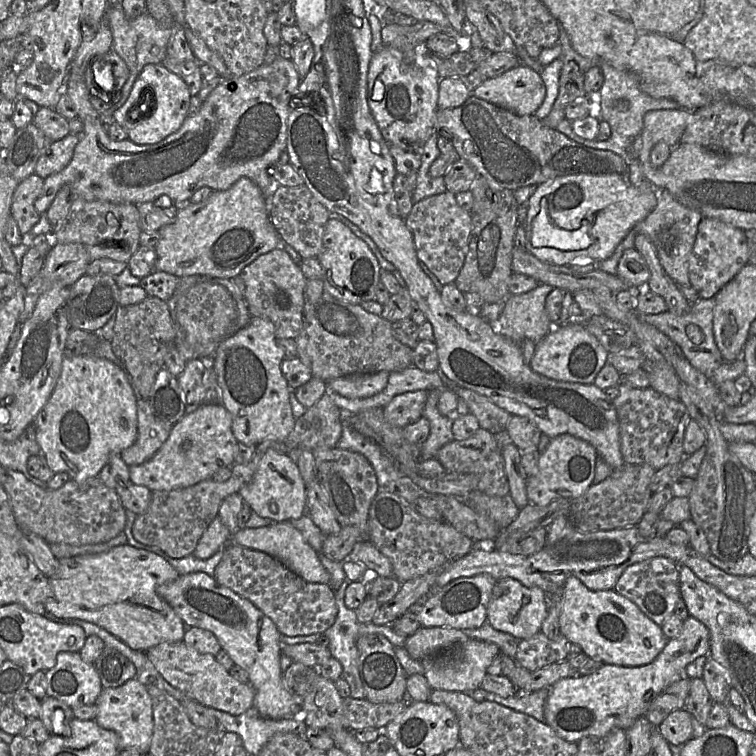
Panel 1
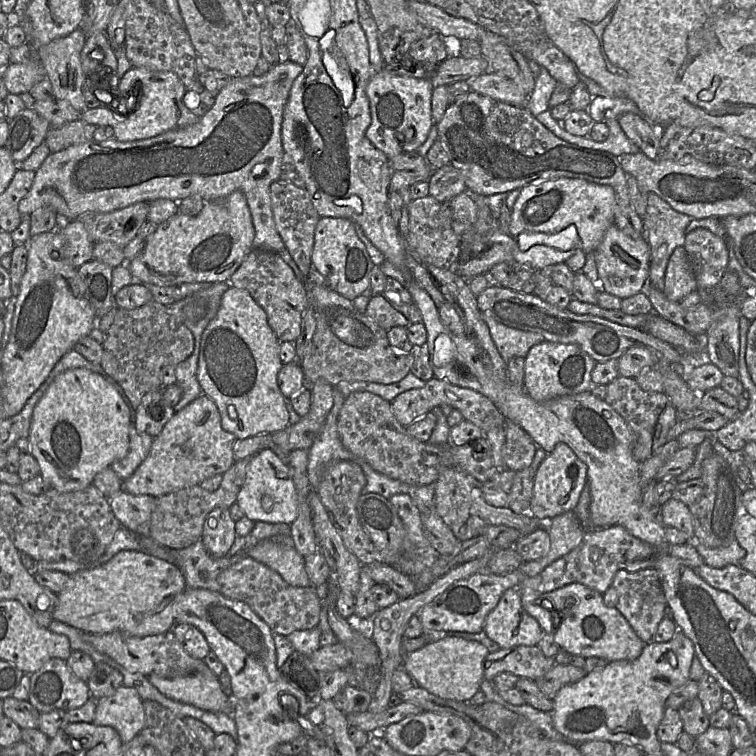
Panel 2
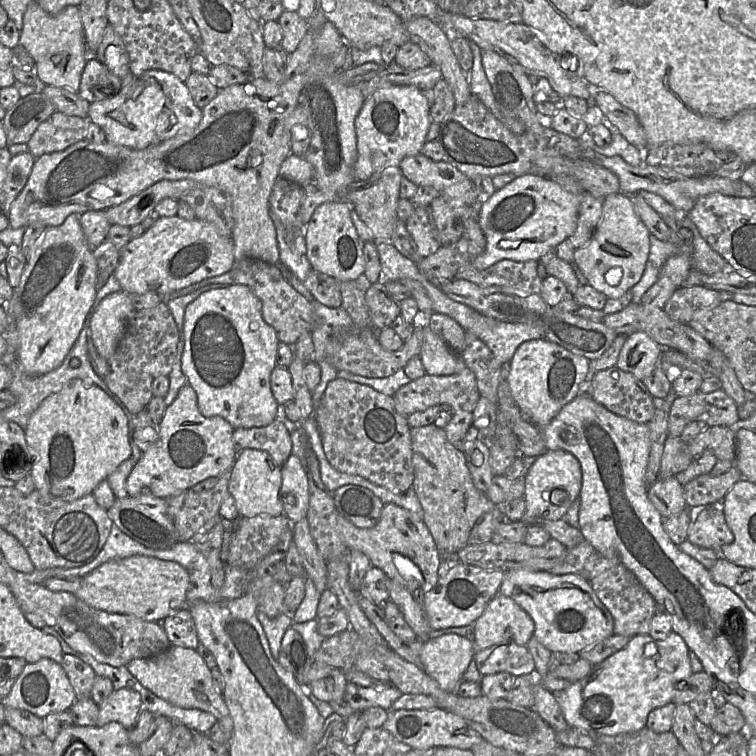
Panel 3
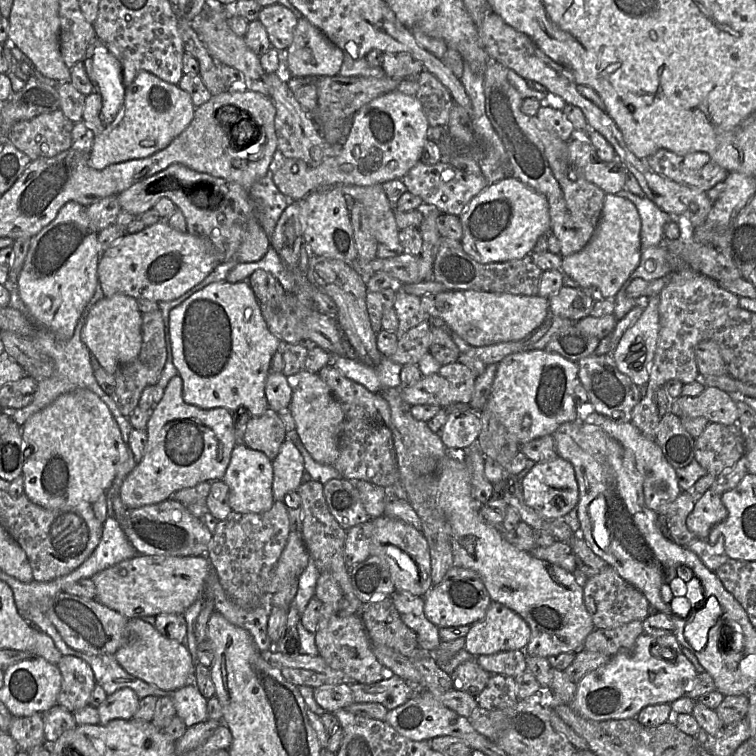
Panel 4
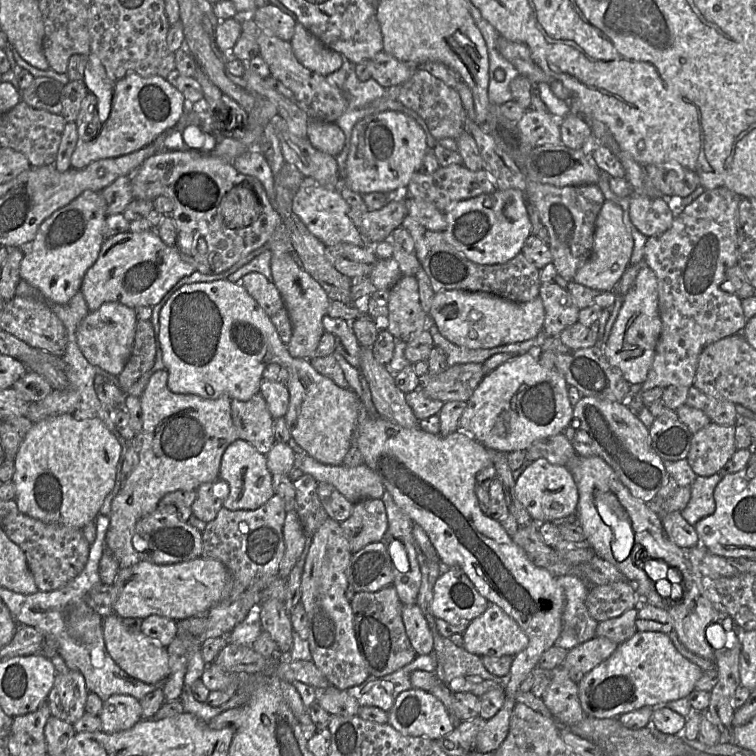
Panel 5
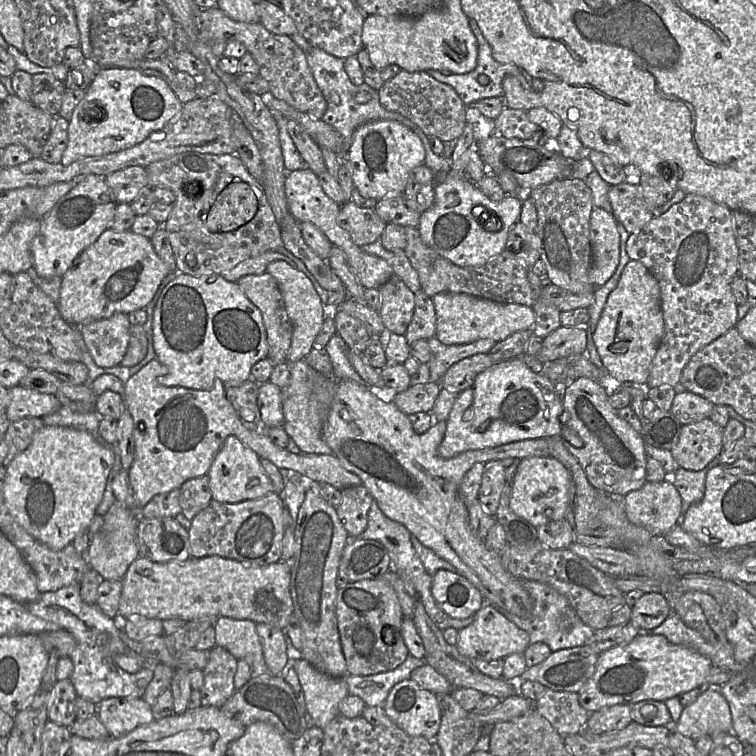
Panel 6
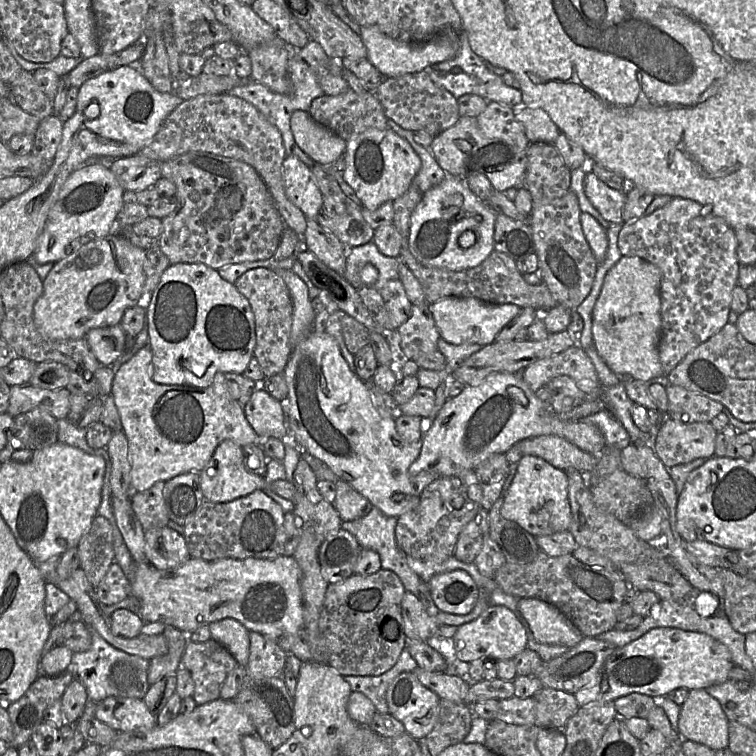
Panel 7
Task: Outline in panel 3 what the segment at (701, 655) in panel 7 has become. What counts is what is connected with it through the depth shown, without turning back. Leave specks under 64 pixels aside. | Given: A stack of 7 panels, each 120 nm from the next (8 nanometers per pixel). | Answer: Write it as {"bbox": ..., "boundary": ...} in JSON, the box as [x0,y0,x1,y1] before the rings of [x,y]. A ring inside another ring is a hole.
{"bbox":[555,631,692,736],"boundary":[[[672,631],[664,640],[641,634],[555,698],[571,728],[613,736],[646,727],[649,713],[672,702],[676,691],[681,691],[677,683],[692,674],[689,648],[679,634]]]}

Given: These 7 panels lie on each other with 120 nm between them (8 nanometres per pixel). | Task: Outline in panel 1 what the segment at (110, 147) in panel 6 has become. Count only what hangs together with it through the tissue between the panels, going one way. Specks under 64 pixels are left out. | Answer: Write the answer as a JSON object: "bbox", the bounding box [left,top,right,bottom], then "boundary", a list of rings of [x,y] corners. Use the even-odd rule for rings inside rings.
{"bbox":[111,64,190,145],"boundary":[[[147,64],[133,84],[125,105],[111,114],[112,122],[119,124],[127,133],[128,139],[139,145],[156,144],[176,132],[189,115],[190,91],[185,81],[162,64]]]}

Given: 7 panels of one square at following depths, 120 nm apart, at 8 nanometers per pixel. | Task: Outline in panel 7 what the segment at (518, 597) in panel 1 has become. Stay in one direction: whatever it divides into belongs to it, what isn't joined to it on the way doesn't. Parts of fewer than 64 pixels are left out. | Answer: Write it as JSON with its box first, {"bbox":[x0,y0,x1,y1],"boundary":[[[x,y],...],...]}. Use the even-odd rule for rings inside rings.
{"bbox":[452,605,528,664],"boundary":[[[489,605],[478,618],[459,626],[452,639],[459,664],[481,659],[513,659],[527,648],[527,643],[528,636],[522,617],[500,605]]]}

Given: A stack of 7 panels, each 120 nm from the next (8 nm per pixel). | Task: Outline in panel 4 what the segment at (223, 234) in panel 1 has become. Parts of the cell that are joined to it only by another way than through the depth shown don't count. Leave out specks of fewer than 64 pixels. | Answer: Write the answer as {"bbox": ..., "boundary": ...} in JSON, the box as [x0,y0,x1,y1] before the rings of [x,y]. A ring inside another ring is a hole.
{"bbox":[98,220,219,302],"boundary":[[[166,220],[137,233],[126,233],[104,251],[98,264],[98,284],[105,298],[117,293],[162,302],[180,297],[219,264],[203,238],[173,229]]]}

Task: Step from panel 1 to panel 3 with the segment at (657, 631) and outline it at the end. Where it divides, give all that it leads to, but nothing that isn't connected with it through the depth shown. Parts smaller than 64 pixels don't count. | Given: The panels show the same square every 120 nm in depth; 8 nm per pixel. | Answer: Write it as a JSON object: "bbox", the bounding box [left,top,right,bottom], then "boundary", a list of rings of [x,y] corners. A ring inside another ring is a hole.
{"bbox":[499,569,614,653],"boundary":[[[513,569],[505,571],[499,593],[511,598],[533,620],[533,636],[552,653],[580,653],[614,634],[614,619],[589,581],[576,574],[556,575],[549,571]]]}

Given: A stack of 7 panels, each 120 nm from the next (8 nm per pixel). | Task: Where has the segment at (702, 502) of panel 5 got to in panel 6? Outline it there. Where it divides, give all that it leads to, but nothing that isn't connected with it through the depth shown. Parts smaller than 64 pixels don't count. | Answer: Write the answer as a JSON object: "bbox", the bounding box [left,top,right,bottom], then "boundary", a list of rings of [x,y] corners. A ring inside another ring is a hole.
{"bbox":[667,459,720,518],"boundary":[[[714,459],[704,470],[690,471],[680,467],[673,475],[668,476],[667,481],[675,486],[682,499],[681,518],[690,506],[703,499],[707,472],[719,464],[720,461]]]}

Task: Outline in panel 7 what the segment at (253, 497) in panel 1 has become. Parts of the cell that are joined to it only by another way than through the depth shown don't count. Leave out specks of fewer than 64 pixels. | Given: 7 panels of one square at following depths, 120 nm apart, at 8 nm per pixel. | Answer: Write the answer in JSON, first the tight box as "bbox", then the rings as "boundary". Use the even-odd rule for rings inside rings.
{"bbox":[199,440,296,507],"boundary":[[[225,440],[225,441],[221,442],[220,444],[218,444],[218,446],[216,447],[212,457],[210,458],[208,463],[205,465],[205,467],[201,470],[201,472],[199,472],[199,474],[200,474],[201,490],[203,492],[205,500],[207,500],[207,501],[210,501],[210,502],[213,502],[213,503],[224,503],[224,502],[229,502],[229,501],[235,500],[237,498],[246,496],[246,495],[252,493],[255,490],[262,490],[262,491],[272,491],[275,494],[277,494],[277,495],[279,495],[279,496],[281,496],[281,497],[283,497],[283,498],[285,498],[287,500],[292,501],[293,502],[293,507],[294,507],[295,496],[296,496],[296,486],[295,486],[295,484],[293,482],[288,481],[288,480],[276,480],[276,481],[273,481],[271,483],[268,483],[268,482],[266,482],[266,480],[265,480],[263,475],[258,475],[256,473],[249,472],[246,469],[245,464],[244,464],[244,456],[243,456],[242,446],[236,444],[232,440]]]}

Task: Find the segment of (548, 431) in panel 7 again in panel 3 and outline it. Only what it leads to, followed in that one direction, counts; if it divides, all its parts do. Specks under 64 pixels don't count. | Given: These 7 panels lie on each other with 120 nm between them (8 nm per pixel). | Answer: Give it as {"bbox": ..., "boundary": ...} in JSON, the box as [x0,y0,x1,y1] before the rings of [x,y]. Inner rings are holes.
{"bbox":[508,339,591,427],"boundary":[[[547,339],[523,342],[510,360],[508,384],[523,416],[537,427],[547,425],[578,394],[580,384],[591,375],[590,360],[573,354]]]}

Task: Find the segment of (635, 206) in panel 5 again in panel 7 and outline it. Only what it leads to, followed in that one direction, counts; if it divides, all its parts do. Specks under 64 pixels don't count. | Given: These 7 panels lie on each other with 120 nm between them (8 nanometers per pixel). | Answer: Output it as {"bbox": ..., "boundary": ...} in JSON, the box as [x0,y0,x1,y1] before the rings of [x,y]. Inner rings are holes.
{"bbox":[584,171,626,225],"boundary":[[[591,171],[585,176],[584,192],[605,220],[622,225],[625,223],[622,213],[626,200],[626,191],[609,187]]]}

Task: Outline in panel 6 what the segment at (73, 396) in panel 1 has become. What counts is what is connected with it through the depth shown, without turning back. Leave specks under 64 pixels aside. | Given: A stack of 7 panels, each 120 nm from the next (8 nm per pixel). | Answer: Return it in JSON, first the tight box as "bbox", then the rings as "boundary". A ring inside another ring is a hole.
{"bbox":[4,426,115,551],"boundary":[[[44,426],[37,431],[28,448],[19,452],[6,468],[4,501],[14,520],[33,538],[54,551],[73,543],[79,533],[88,530],[97,514],[106,489],[107,479],[115,462],[109,444],[100,444],[85,430]]]}

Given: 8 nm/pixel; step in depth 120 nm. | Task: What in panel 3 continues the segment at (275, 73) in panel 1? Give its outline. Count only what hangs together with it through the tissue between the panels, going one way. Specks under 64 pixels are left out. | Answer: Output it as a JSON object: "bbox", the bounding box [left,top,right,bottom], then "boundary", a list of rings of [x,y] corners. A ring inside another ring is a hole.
{"bbox":[7,2,355,265],"boundary":[[[37,2],[31,3],[23,17],[23,27],[20,31],[20,47],[26,49],[35,61],[35,71],[39,79],[46,85],[66,88],[78,93],[81,76],[89,58],[81,14],[77,6],[68,6],[56,15],[46,13]],[[326,21],[317,28],[308,28],[296,50],[289,54],[280,82],[273,83],[264,77],[219,89],[216,96],[201,109],[202,117],[198,125],[188,132],[140,150],[109,142],[92,143],[84,139],[63,151],[36,158],[25,187],[11,205],[7,216],[9,227],[26,228],[34,223],[44,224],[47,228],[56,227],[70,214],[81,215],[87,211],[117,206],[160,180],[190,179],[218,188],[230,197],[234,217],[232,239],[235,263],[250,258],[279,265],[279,248],[276,229],[269,214],[269,197],[274,182],[280,178],[280,165],[291,152],[292,127],[296,124],[307,127],[303,110],[293,111],[298,105],[306,73],[315,58],[329,60],[338,70],[355,66],[350,62],[350,46],[336,27]]]}

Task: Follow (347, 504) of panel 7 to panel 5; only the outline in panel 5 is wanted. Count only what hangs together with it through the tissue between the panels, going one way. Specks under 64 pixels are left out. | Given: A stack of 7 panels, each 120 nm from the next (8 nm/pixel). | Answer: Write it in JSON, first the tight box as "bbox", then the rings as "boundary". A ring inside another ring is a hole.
{"bbox":[340,498,388,554],"boundary":[[[368,498],[354,503],[351,516],[340,525],[352,554],[370,543],[383,541],[388,527],[384,502]]]}

